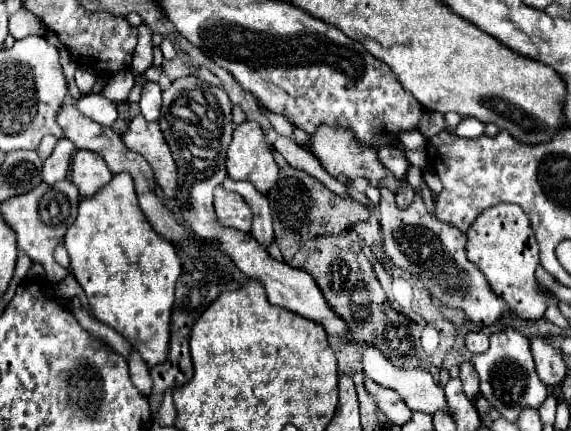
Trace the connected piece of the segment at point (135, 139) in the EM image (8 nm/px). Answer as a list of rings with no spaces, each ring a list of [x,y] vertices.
[[[141,114],[135,116],[123,134],[123,142],[129,150],[141,154],[151,164],[163,194],[173,198],[177,192],[177,166],[167,142],[163,140],[159,122],[147,122]]]

